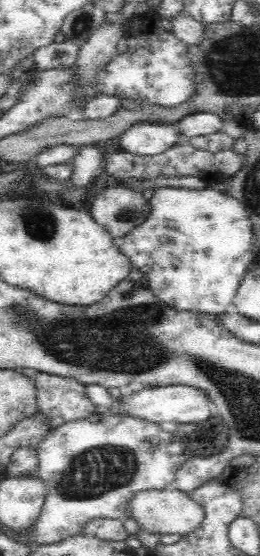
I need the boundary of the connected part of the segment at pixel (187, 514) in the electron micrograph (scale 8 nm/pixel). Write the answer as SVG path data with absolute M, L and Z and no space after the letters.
M173 487L165 490L148 490L138 492L132 497L127 504L127 517L134 520L144 528L143 532L150 532L150 534L179 534L185 535L187 532L193 531L198 525L201 524L204 513L202 507L197 501L192 500L189 494L180 492Z

